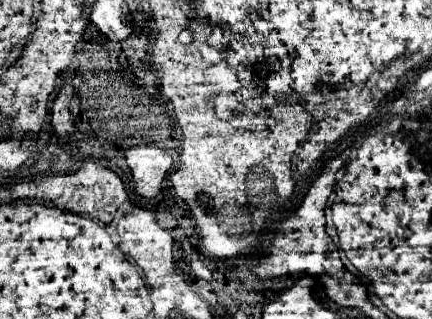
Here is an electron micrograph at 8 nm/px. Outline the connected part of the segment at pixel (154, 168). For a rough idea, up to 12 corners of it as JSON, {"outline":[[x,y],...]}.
{"outline":[[131,147],[135,191],[153,199],[173,159],[159,147]]}

